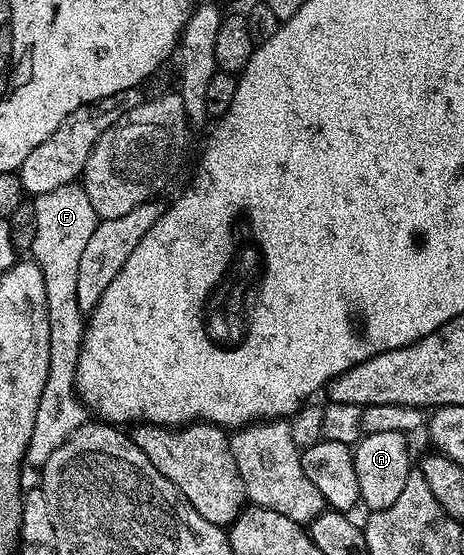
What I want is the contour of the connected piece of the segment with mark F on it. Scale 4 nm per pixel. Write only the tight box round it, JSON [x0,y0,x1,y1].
[30,182,99,316]

